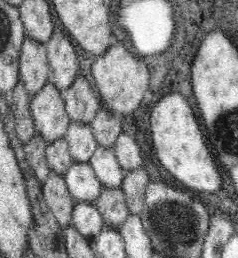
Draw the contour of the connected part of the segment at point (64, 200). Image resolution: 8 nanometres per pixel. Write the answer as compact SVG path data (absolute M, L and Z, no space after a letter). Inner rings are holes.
M51 171L42 184L43 198L61 228L71 224L74 200L65 183L64 175Z

